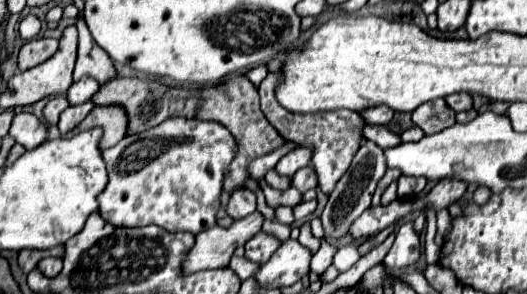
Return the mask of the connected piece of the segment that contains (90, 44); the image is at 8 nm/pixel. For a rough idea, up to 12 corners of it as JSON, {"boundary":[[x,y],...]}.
{"boundary":[[81,17],[73,79],[107,83],[117,75]]}

